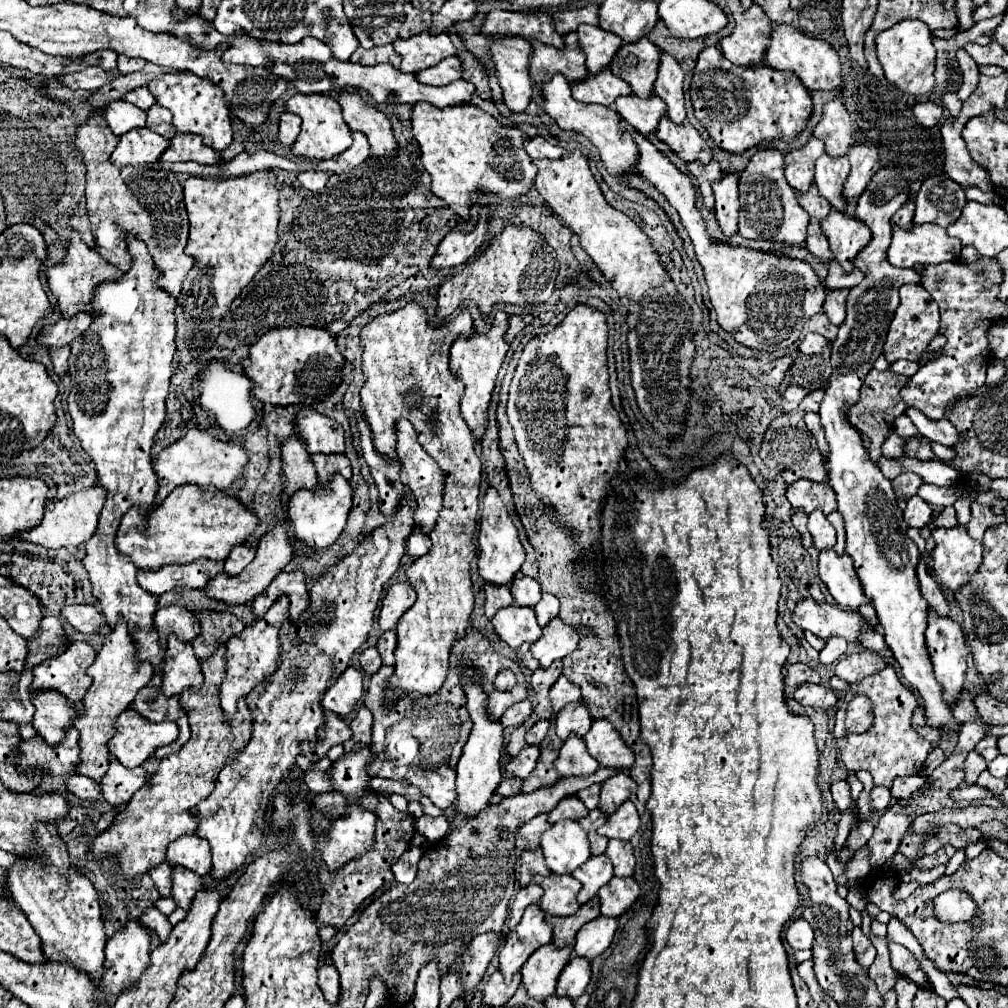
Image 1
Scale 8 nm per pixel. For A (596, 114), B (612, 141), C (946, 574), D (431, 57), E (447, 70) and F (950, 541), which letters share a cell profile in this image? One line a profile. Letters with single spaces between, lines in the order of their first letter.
A B
C F
D
E

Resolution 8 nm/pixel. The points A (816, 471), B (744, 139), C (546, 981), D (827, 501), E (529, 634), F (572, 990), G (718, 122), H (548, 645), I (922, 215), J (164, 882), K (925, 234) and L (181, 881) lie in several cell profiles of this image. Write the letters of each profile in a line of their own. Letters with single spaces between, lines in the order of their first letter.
A
B G
C
D
E
F
H
I
J
K
L

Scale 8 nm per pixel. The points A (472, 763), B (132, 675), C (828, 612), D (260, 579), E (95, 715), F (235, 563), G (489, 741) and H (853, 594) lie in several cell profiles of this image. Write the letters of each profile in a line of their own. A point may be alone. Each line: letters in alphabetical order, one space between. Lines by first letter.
A G
B E
C
D
F
H

